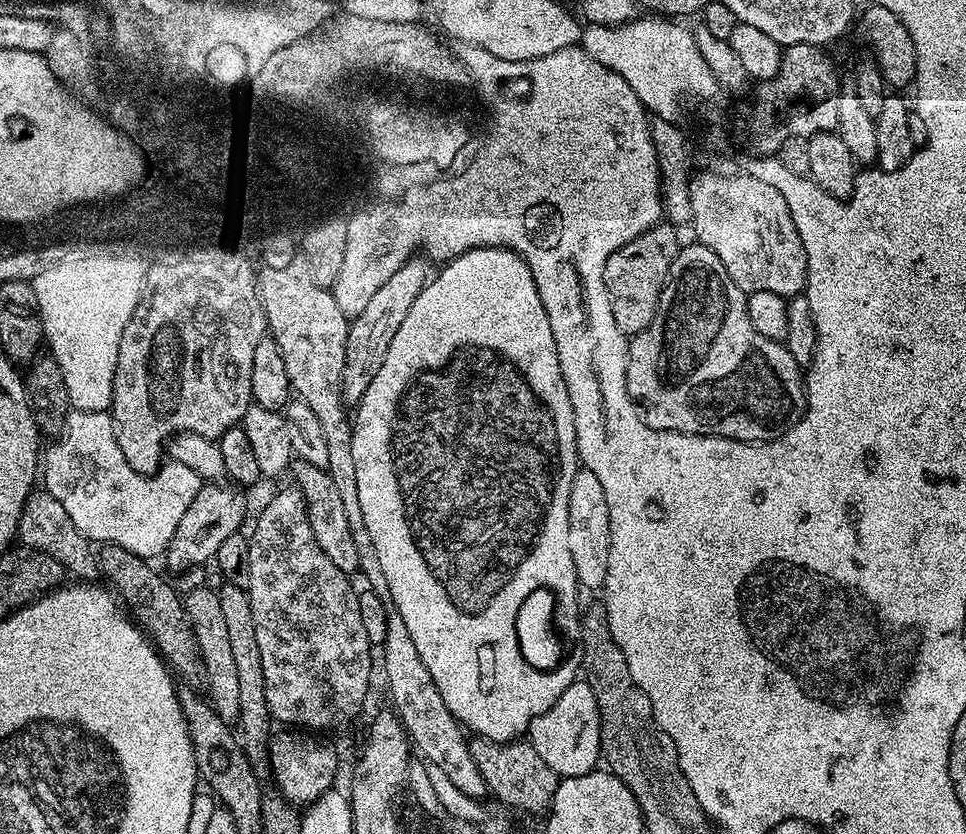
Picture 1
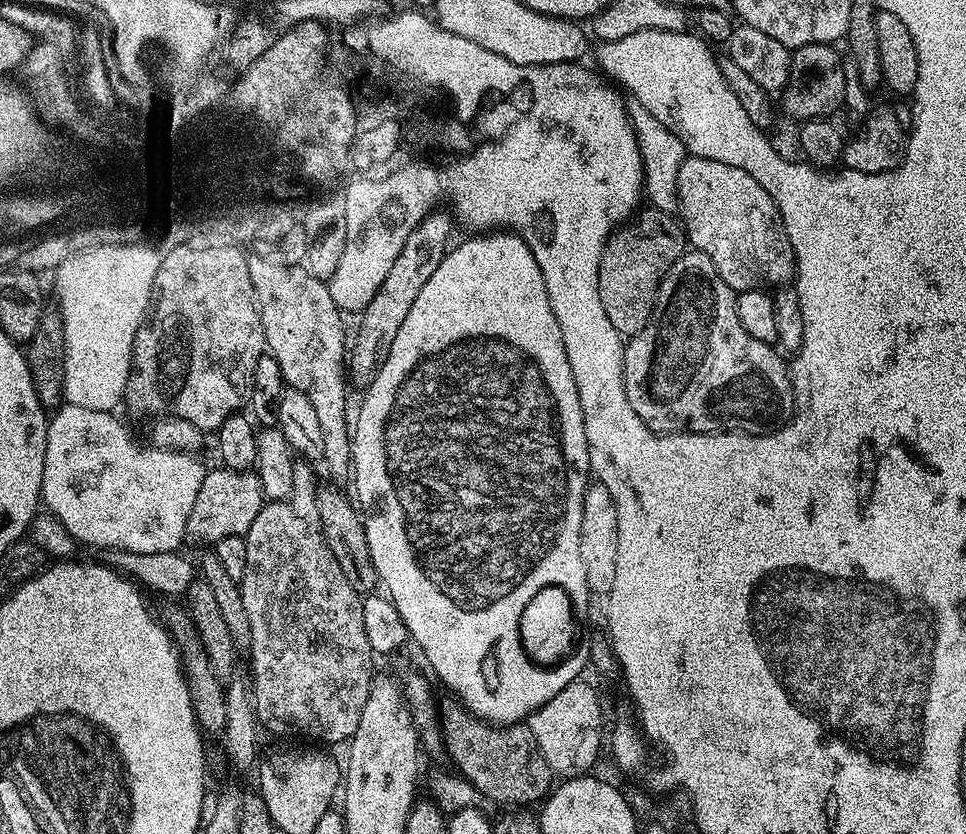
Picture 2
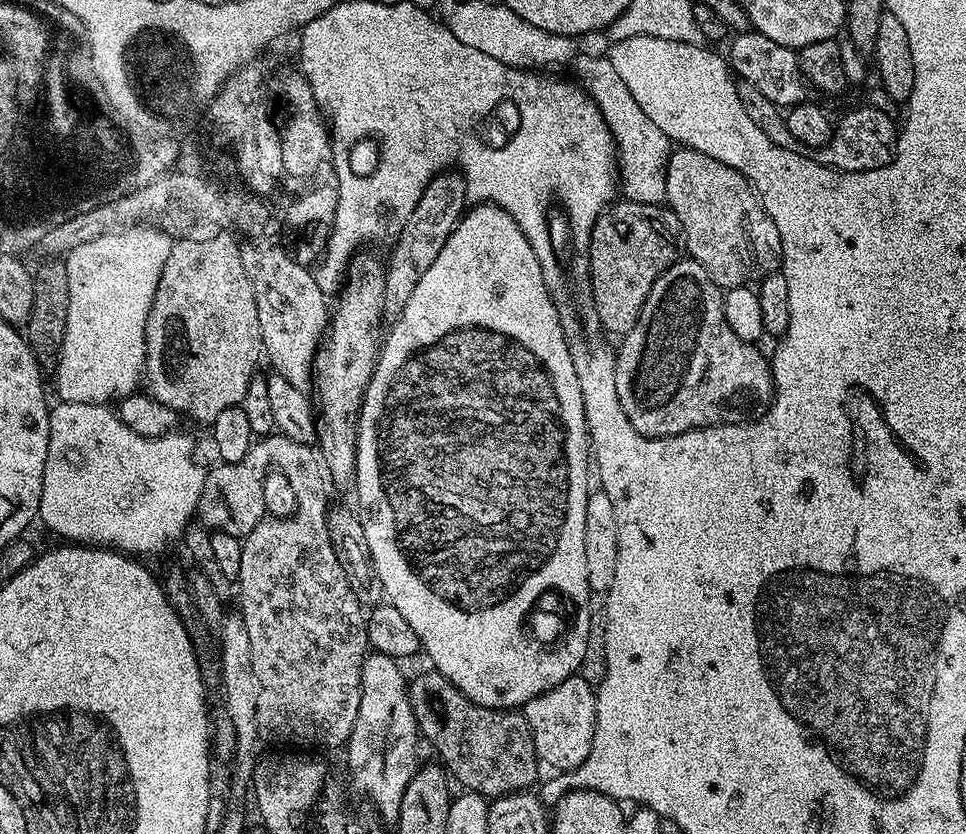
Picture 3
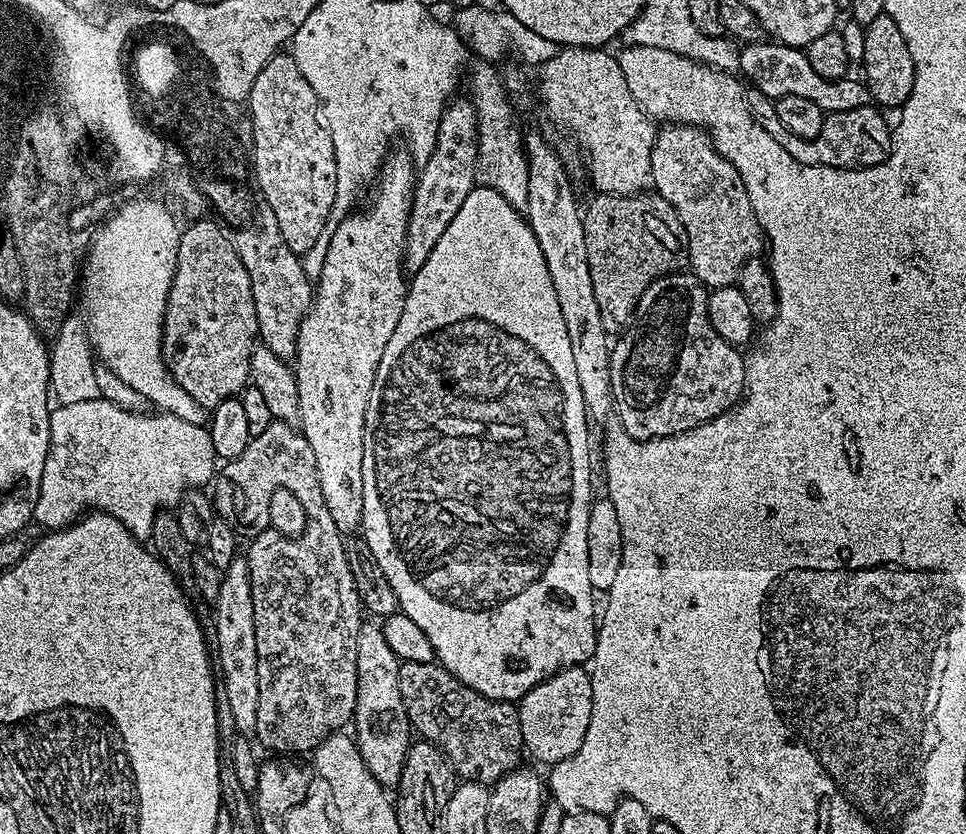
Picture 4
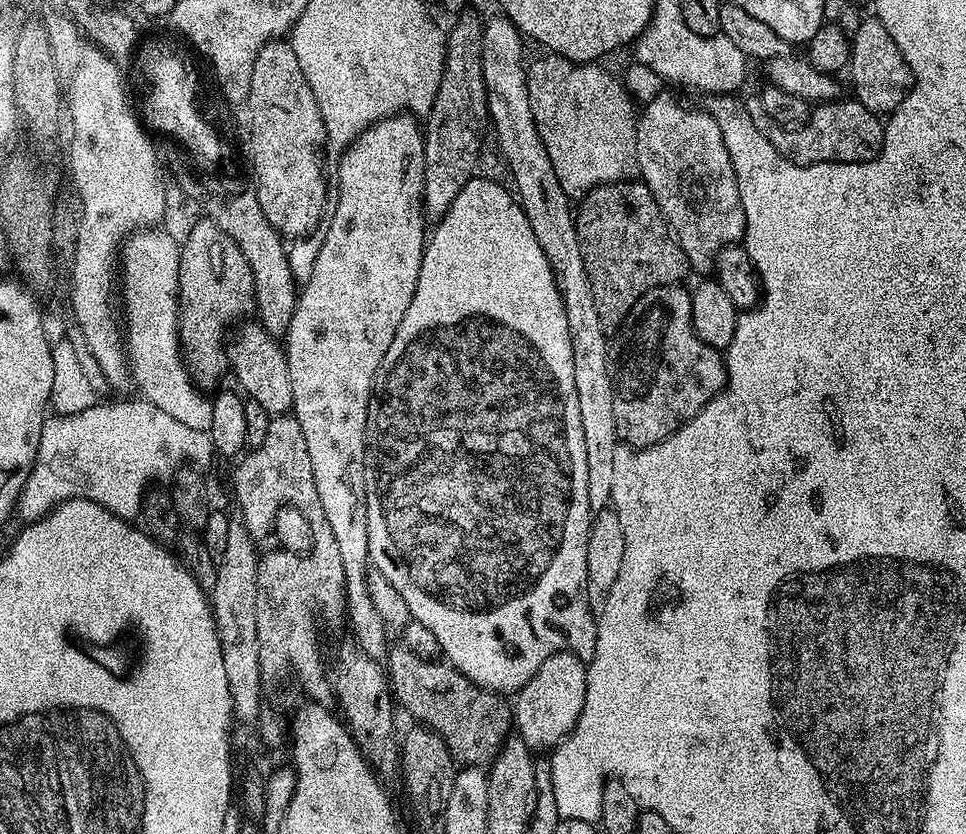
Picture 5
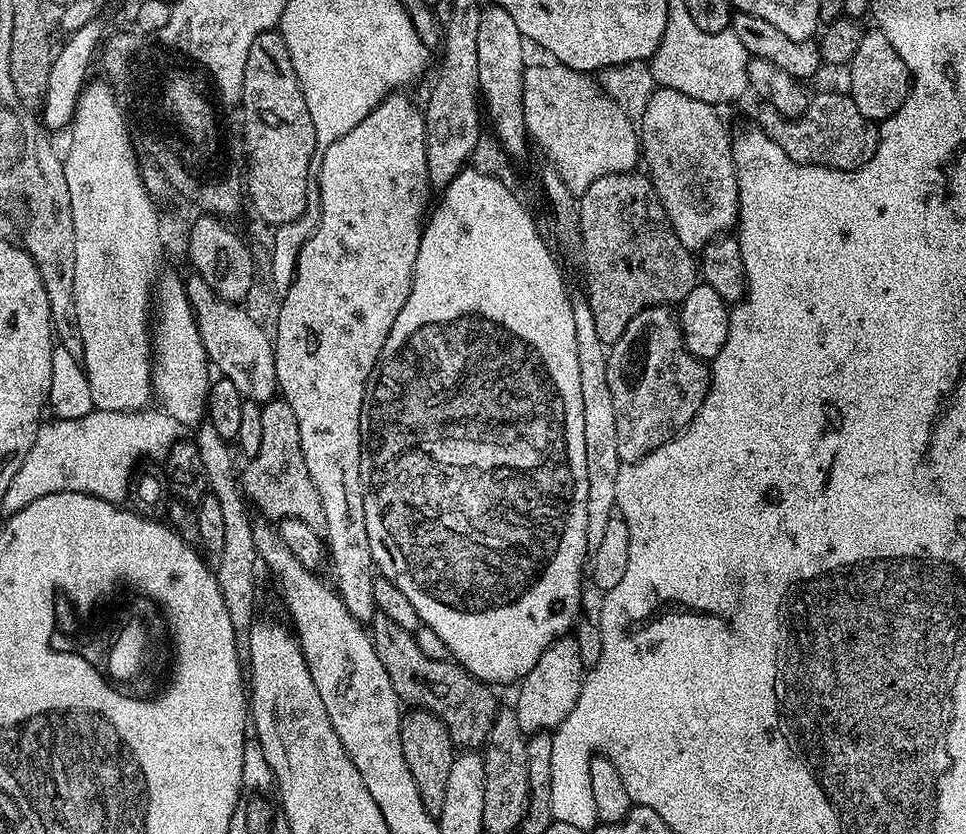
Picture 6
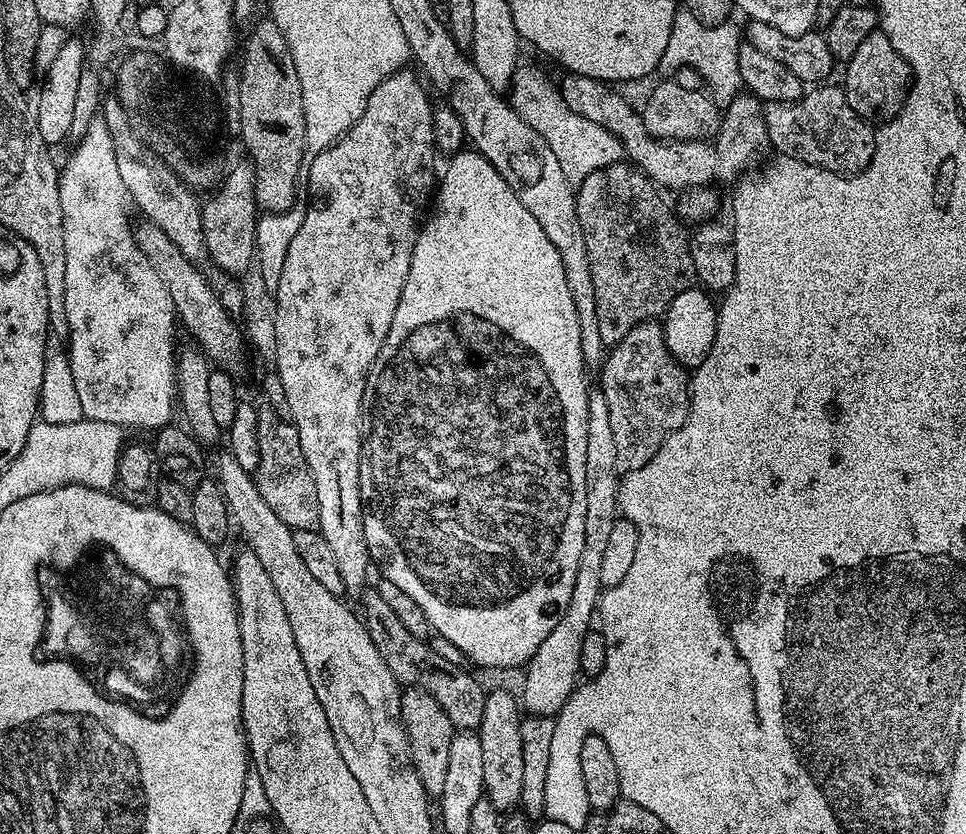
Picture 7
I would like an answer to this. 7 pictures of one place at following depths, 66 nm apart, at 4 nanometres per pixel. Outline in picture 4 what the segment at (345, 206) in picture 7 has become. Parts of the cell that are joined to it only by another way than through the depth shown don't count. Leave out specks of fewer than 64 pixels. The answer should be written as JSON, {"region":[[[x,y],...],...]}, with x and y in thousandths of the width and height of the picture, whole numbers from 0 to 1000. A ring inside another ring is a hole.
{"region":[[[414,180],[396,193],[388,217],[389,231],[381,245],[378,254],[369,254],[360,259],[344,278],[344,284],[339,284],[337,296],[334,299],[334,311],[331,314],[331,329],[325,336],[325,354],[319,374],[311,386],[307,396],[306,424],[304,428],[304,445],[308,477],[311,478],[311,501],[308,512],[315,519],[317,530],[321,530],[321,540],[325,540],[325,554],[329,554],[329,578],[333,583],[333,592],[337,597],[337,612],[342,612],[342,621],[346,621],[346,631],[354,640],[361,640],[374,632],[375,621],[375,544],[377,543],[377,512],[379,511],[379,487],[383,477],[383,468],[387,463],[387,453],[391,448],[391,434],[395,434],[395,423],[400,420],[400,410],[404,410],[404,400],[408,400],[408,391],[412,391],[412,381],[416,381],[418,360],[422,355],[423,337],[418,325],[418,287],[422,275],[422,263],[427,251],[427,228],[430,219],[429,193],[421,181]],[[389,746],[374,747],[371,755],[371,832],[369,833],[369,857],[366,886],[369,897],[373,900],[375,914],[379,916],[383,928],[399,942],[410,942],[414,939],[416,918],[420,914],[422,896],[429,890],[429,874],[420,856],[420,847],[416,842],[416,827],[412,827],[412,813],[416,793],[410,788],[408,779],[400,771],[393,748]]]}

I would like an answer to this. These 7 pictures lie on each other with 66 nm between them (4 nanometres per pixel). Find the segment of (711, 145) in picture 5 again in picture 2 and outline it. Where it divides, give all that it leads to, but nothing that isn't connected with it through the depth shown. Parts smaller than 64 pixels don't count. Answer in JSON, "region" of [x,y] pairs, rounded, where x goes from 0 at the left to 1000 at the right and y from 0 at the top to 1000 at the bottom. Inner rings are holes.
{"region":[[[713,186],[705,195],[704,203],[701,205],[699,216],[701,230],[701,242],[703,245],[702,259],[706,265],[706,272],[710,279],[710,288],[719,301],[731,305],[731,309],[735,309],[735,314],[739,314],[739,324],[743,324],[743,329],[747,333],[747,338],[752,338],[752,343],[756,343],[758,349],[765,353],[767,350],[781,350],[784,348],[794,347],[794,341],[807,341],[803,343],[812,343],[816,335],[821,335],[822,327],[826,321],[826,309],[820,302],[817,279],[813,278],[810,267],[810,254],[805,248],[804,241],[801,239],[800,231],[796,230],[792,222],[786,221],[783,215],[776,210],[770,201],[764,199],[752,199],[752,194],[746,192],[732,192],[726,187]]]}

